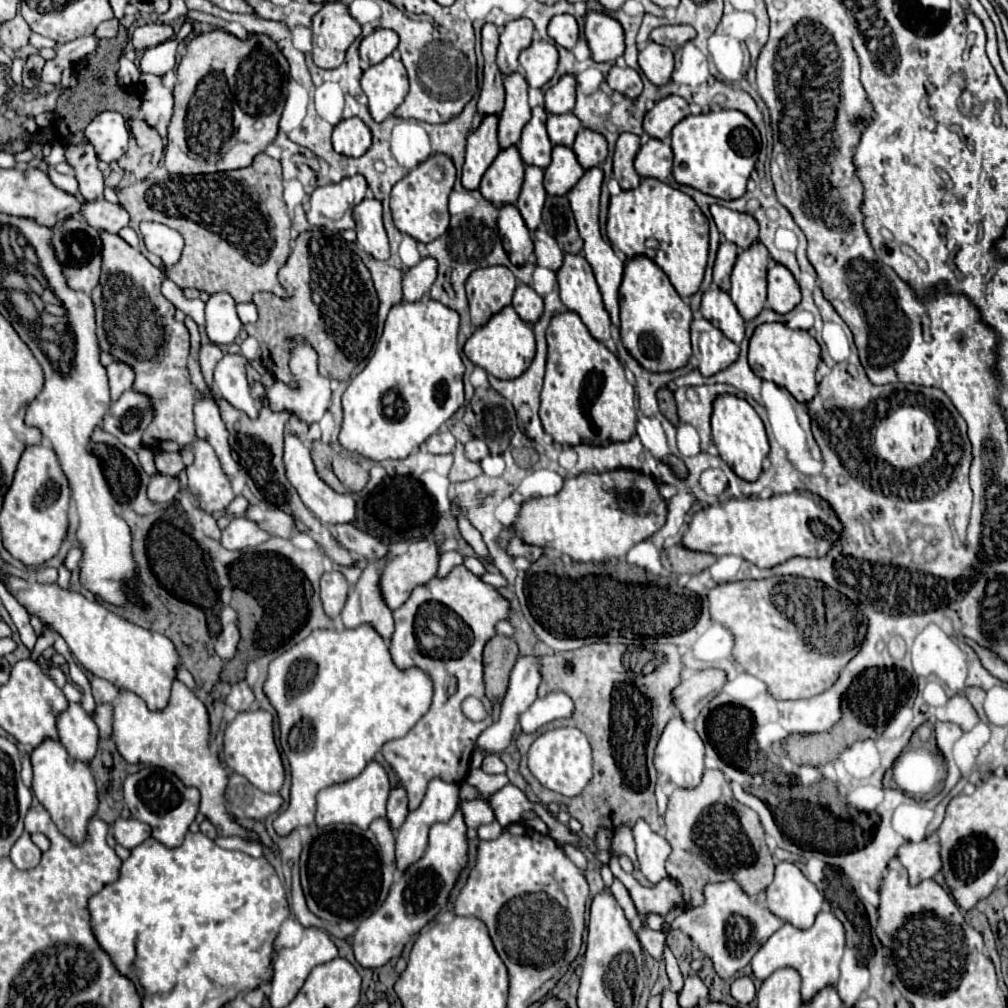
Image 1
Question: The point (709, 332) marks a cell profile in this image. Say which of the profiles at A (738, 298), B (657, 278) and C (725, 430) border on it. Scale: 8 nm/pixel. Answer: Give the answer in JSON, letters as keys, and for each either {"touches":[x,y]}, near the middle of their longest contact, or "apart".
{"A":"apart","B":{"touches":[690,336]},"C":"apart"}

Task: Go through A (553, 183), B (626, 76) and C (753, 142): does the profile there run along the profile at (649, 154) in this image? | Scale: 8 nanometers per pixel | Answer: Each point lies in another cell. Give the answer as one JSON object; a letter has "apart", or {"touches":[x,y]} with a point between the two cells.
{"A":"apart","B":"apart","C":{"touches":[673,156]}}

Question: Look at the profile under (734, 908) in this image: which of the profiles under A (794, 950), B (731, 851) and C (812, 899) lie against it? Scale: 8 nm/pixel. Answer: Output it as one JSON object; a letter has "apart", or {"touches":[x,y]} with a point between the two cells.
{"A":{"touches":[763,943]},"B":{"touches":[717,882]},"C":{"touches":[777,915]}}

